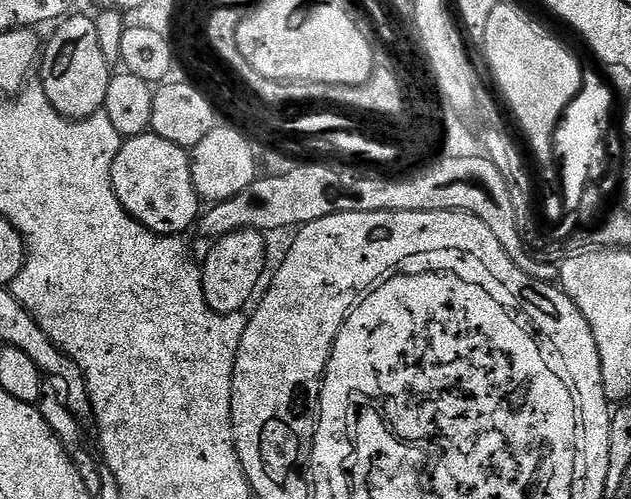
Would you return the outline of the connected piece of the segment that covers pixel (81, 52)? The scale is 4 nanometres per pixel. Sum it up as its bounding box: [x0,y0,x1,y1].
[41,17,113,120]

